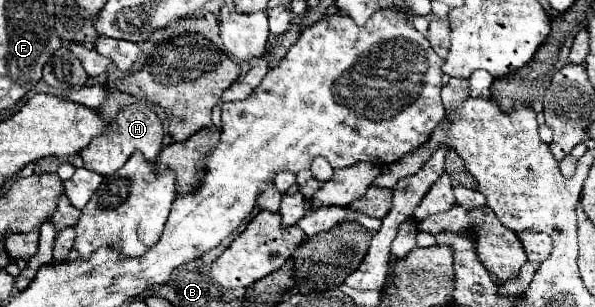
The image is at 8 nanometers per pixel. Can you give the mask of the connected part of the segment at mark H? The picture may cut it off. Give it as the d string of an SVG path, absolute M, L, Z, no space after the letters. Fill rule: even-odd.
M131 104L129 108L119 112L117 120L111 122L107 134L97 136L89 142L89 146L81 152L81 158L83 158L83 166L87 170L93 170L101 176L111 176L129 160L129 156L133 152L137 152L137 150L143 152L145 160L151 164L151 162L155 162L161 148L163 148L163 128L161 128L159 116L147 106Z

